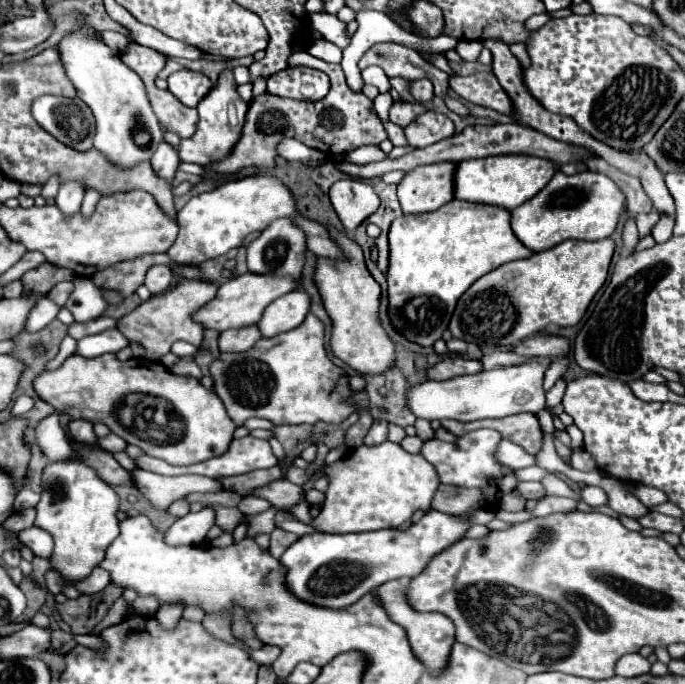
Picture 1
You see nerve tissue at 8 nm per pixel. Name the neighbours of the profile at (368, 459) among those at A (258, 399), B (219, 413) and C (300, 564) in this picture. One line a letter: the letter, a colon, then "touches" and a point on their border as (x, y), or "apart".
A: apart
B: apart
C: touches (358, 531)

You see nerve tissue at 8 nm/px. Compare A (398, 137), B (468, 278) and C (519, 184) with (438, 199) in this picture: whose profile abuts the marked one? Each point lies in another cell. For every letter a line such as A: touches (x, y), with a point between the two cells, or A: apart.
A: apart
B: touches (428, 211)
C: touches (454, 180)

